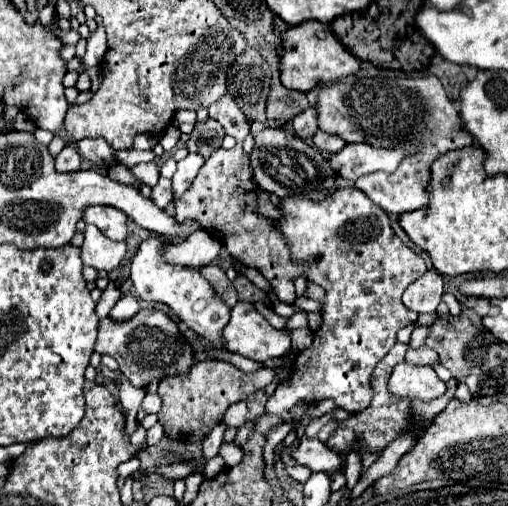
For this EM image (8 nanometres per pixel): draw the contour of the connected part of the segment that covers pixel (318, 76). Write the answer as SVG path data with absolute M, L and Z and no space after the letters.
M319 21L291 27L291 31L283 35L283 49L285 55L281 57L281 79L283 87L293 91L311 91L321 83L333 83L359 71L359 59L355 59L355 55L351 55L339 43L339 39L335 39L335 35L331 35L329 25Z

